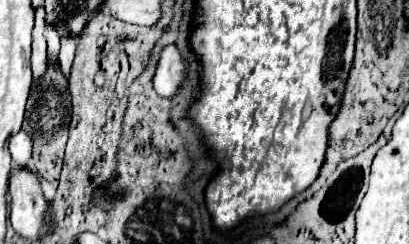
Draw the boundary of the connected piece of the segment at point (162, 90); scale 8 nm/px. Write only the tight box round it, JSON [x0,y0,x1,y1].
[153,45,185,99]

